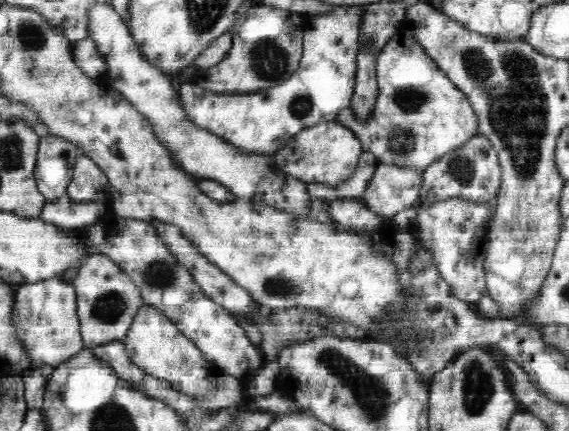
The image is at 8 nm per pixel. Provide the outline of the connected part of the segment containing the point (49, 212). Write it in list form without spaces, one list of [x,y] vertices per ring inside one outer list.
[[[67,194],[44,202],[41,218],[62,228],[85,228],[101,221],[109,208],[107,201],[76,202]]]

